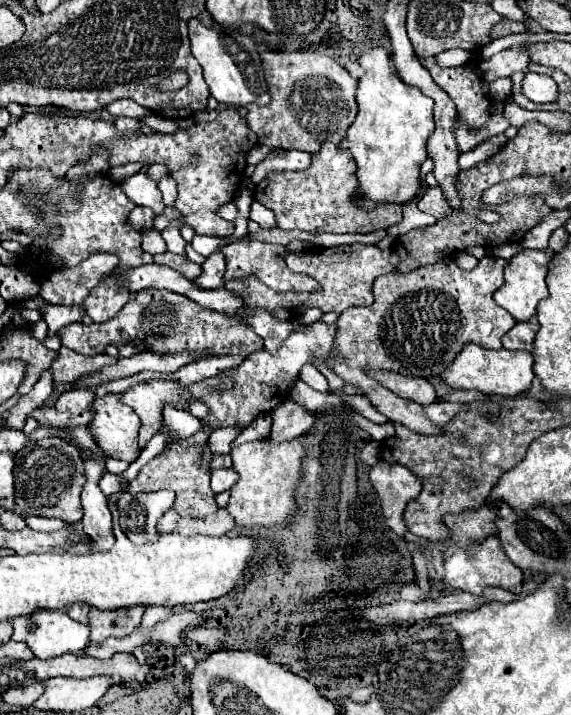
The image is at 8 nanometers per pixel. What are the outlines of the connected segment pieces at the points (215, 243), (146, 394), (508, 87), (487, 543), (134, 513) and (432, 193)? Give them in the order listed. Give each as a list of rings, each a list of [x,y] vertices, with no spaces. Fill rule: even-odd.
[[[194,236],[192,246],[196,252],[200,252],[202,256],[210,256],[212,250],[216,250],[220,244],[224,242],[224,238],[212,238],[212,236]]]
[[[164,380],[140,382],[132,388],[128,388],[126,392],[122,392],[120,396],[122,396],[124,404],[132,406],[142,420],[140,438],[138,438],[140,448],[144,448],[144,444],[156,434],[156,428],[162,420],[164,404],[174,404],[176,408],[184,410],[184,404],[178,400],[178,396],[192,398],[190,392],[186,390],[186,386],[182,386],[178,382],[170,382],[170,380],[168,382],[164,382]]]
[[[500,78],[500,80],[490,84],[490,94],[498,102],[504,102],[510,96],[510,92],[512,92],[512,80],[510,78]]]
[[[488,536],[480,546],[476,546],[474,556],[468,556],[466,550],[452,552],[446,558],[444,568],[446,568],[446,582],[452,588],[458,588],[458,590],[464,590],[464,592],[470,592],[470,594],[482,594],[484,588],[488,588],[488,586],[500,586],[500,588],[504,588],[512,594],[522,592],[524,572],[508,560],[504,550],[500,548],[500,540],[496,536]]]
[[[158,490],[158,492],[142,492],[142,494],[128,494],[124,492],[118,502],[120,512],[120,528],[134,544],[150,544],[156,542],[158,530],[156,524],[160,516],[172,508],[174,492],[172,490]]]
[[[428,188],[426,194],[418,200],[418,208],[430,216],[434,216],[436,220],[442,220],[446,216],[452,214],[452,208],[448,204],[448,200],[444,198],[440,188]]]

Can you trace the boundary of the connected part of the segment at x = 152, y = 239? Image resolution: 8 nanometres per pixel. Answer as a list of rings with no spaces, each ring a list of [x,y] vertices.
[[[150,228],[142,232],[142,248],[144,250],[166,250],[166,242],[162,240],[160,232]]]

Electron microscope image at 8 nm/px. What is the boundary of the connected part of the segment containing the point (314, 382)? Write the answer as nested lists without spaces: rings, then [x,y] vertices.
[[[304,366],[300,370],[300,380],[304,380],[308,386],[316,388],[318,392],[328,392],[328,382],[326,378],[314,368],[314,366]]]

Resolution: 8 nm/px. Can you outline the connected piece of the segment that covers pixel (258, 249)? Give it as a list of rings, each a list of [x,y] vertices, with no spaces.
[[[258,240],[234,242],[234,244],[224,248],[224,256],[226,256],[224,282],[242,280],[248,274],[248,276],[256,276],[260,282],[264,282],[266,286],[270,286],[272,290],[278,290],[278,292],[286,292],[286,290],[319,290],[320,285],[313,278],[303,274],[292,274],[288,270],[288,266],[284,262],[286,254],[288,254],[288,250],[284,246],[276,246],[276,244],[266,244],[266,242],[258,242]]]

